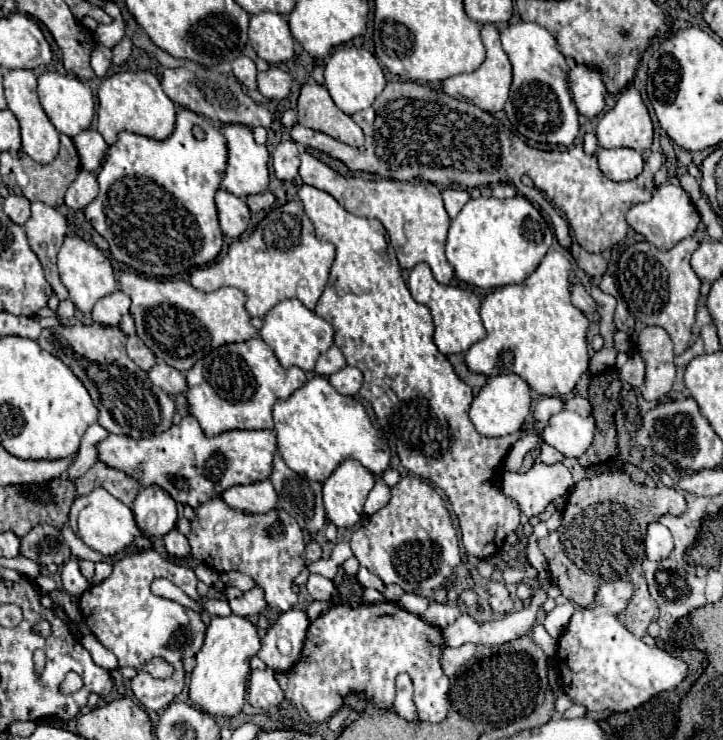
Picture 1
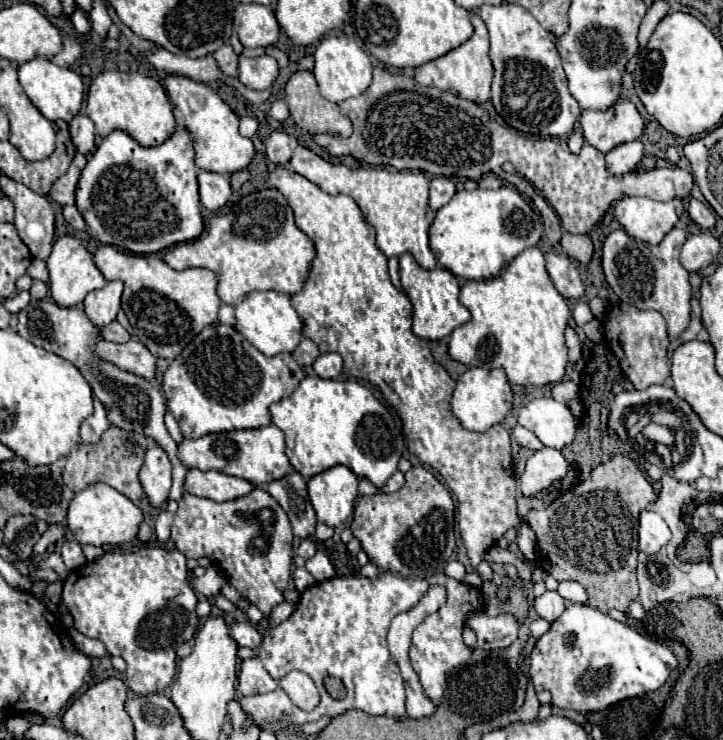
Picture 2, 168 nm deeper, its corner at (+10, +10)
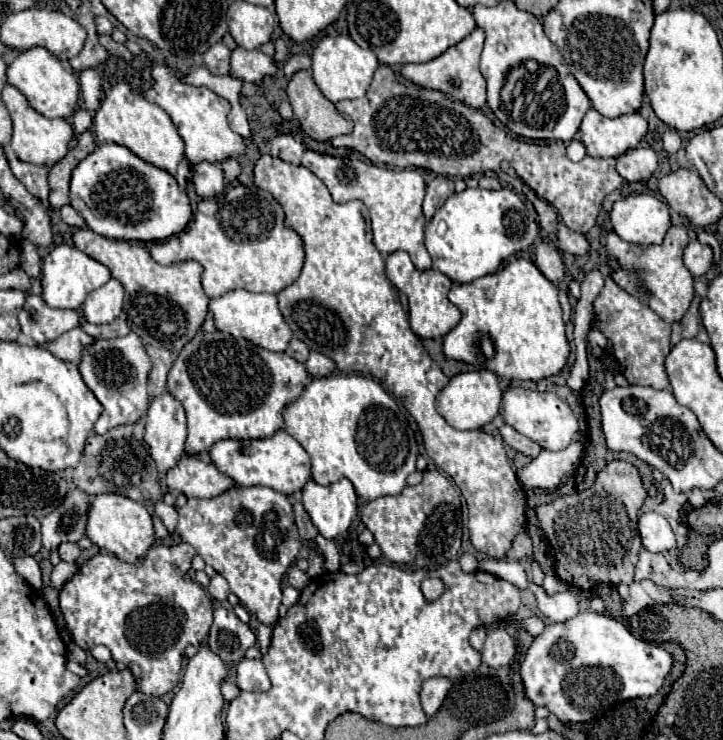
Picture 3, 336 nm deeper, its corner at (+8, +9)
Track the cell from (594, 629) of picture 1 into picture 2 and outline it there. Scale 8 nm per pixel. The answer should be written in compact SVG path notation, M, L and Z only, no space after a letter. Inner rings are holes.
M572 604L552 622L530 656L530 680L536 692L548 690L552 704L578 712L598 712L620 700L658 690L678 666L666 646L584 604Z

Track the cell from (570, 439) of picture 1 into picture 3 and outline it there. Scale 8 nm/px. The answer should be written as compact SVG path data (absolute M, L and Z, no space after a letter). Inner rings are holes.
M508 387L502 393L502 419L506 425L514 427L518 433L526 435L528 439L536 441L540 447L550 451L560 451L570 445L578 431L578 421L570 411L568 403L562 401L552 391L530 391L522 387Z

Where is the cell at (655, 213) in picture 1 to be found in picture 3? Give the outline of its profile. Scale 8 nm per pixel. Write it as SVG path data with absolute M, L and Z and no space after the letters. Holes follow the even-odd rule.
M630 195L614 203L610 211L614 233L638 245L660 245L670 229L668 205L654 195Z

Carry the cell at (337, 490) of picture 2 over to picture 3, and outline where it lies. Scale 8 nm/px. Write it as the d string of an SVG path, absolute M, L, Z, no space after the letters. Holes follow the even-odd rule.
M348 479L328 487L308 481L302 489L302 505L320 535L334 539L352 525L358 513L358 495Z

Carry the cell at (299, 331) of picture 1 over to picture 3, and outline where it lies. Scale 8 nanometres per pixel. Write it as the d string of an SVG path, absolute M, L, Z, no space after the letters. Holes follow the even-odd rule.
M234 289L226 291L226 295L220 295L218 299L210 299L208 313L214 319L214 325L218 331L226 333L226 329L238 329L240 335L254 345L260 345L268 351L284 351L292 339L290 327L284 323L282 313L278 309L276 295L272 293L252 293L246 289Z

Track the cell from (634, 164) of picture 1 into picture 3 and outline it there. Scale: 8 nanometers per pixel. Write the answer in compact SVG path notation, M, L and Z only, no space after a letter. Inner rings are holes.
M650 147L630 149L616 159L616 169L626 181L646 181L658 167L656 153Z

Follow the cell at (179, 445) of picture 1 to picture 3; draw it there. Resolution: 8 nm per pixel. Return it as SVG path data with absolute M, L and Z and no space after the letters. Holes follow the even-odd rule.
M284 429L276 431L272 437L266 437L266 439L250 439L250 441L226 439L226 441L218 441L212 447L210 457L212 457L214 465L224 475L232 477L236 481L236 485L242 485L242 487L262 485L262 487L270 487L278 493L292 495L292 493L300 491L312 479L310 457L306 455L304 447L294 437L290 437Z

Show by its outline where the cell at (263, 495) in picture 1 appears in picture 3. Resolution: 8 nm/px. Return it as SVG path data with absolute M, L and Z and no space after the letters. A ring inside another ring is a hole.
M184 455L166 473L166 483L170 489L176 489L186 497L216 497L234 485L228 475L216 469L216 465L202 463L190 455Z

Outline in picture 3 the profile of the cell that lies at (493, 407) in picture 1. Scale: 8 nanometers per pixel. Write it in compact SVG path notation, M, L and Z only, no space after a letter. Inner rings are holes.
M470 371L454 375L448 385L438 393L438 413L454 429L480 429L500 413L502 389L492 371Z

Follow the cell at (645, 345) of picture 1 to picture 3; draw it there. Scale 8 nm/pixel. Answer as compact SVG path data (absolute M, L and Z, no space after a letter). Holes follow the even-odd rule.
M612 275L606 277L606 285L600 291L600 295L594 299L592 307L594 307L594 319L590 327L606 335L608 345L612 347L612 353L620 363L622 375L628 379L628 383L666 389L668 377L664 371L664 359L670 351L670 325L664 323L638 297L618 287Z

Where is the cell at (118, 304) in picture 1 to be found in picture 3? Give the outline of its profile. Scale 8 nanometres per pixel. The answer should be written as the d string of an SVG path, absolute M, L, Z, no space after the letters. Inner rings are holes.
M110 279L102 287L94 289L82 311L88 323L110 323L122 313L122 299L124 299L124 287L120 281Z

